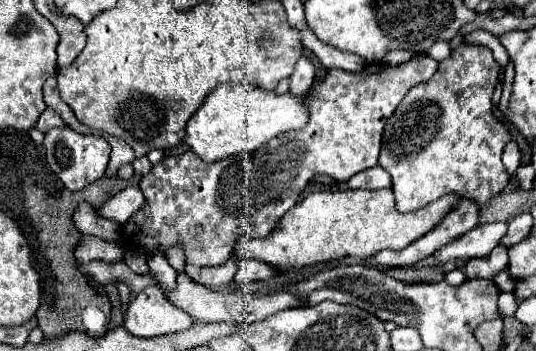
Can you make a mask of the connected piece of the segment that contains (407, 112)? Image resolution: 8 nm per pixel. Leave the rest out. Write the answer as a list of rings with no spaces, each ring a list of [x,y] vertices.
[[[460,44],[452,50],[450,58],[442,60],[438,72],[424,84],[414,86],[386,122],[380,166],[392,176],[392,192],[396,196],[398,212],[414,212],[444,194],[458,194],[460,198],[484,204],[500,194],[508,184],[508,172],[502,164],[504,146],[512,140],[504,122],[492,114],[492,94],[500,80],[500,64],[494,60],[492,50],[486,46]]]

